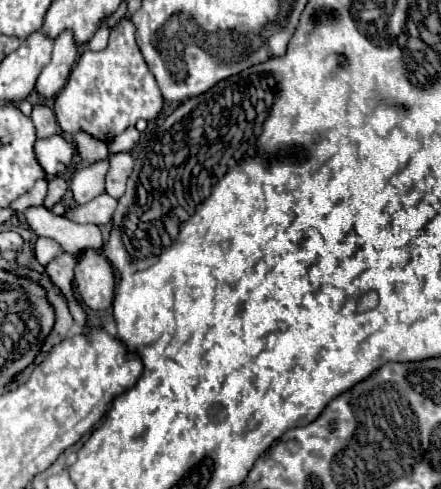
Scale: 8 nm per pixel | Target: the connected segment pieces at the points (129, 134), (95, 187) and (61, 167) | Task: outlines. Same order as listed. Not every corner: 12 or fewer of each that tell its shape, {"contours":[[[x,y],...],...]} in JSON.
{"contours":[[[129,126],[109,142],[109,156],[129,152],[139,142],[139,132]],[[109,160],[75,172],[71,194],[87,204],[105,192]],[[61,134],[35,142],[35,156],[47,176],[71,166],[75,146]]]}

